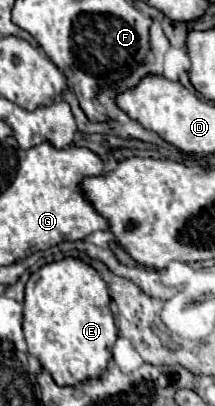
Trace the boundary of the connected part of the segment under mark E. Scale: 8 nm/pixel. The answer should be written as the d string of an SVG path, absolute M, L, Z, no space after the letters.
M67 257L53 261L37 269L25 285L25 311L23 311L23 333L29 353L39 359L41 367L51 373L53 381L61 387L77 385L81 381L99 377L111 359L111 349L117 339L117 325L109 309L111 297L101 275L85 261Z

